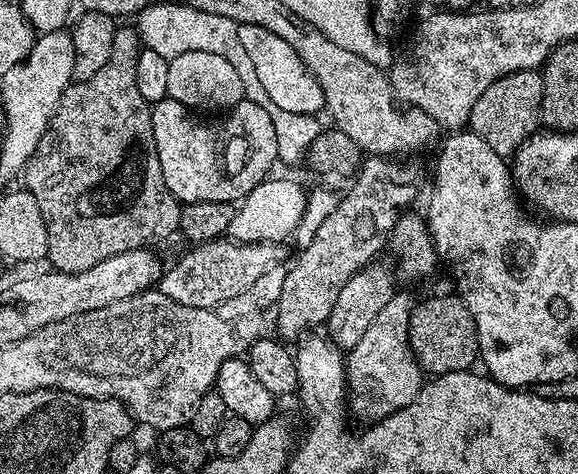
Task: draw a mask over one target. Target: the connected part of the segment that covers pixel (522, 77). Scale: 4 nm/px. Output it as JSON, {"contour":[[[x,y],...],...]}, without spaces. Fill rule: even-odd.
{"contour":[[[517,70],[513,74],[503,76],[475,100],[475,108],[471,108],[468,129],[477,134],[495,152],[503,156],[512,156],[517,149],[529,139],[542,125],[541,105],[543,104],[543,80],[535,70]]]}

